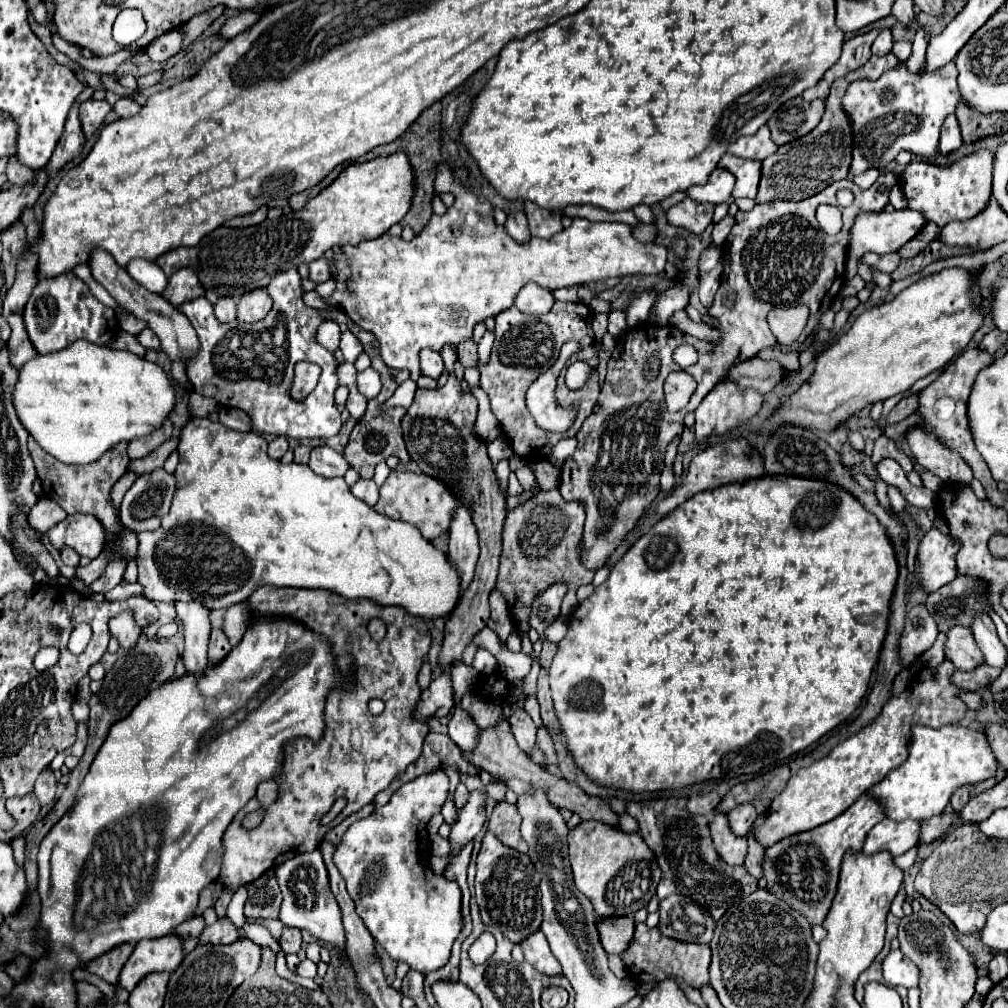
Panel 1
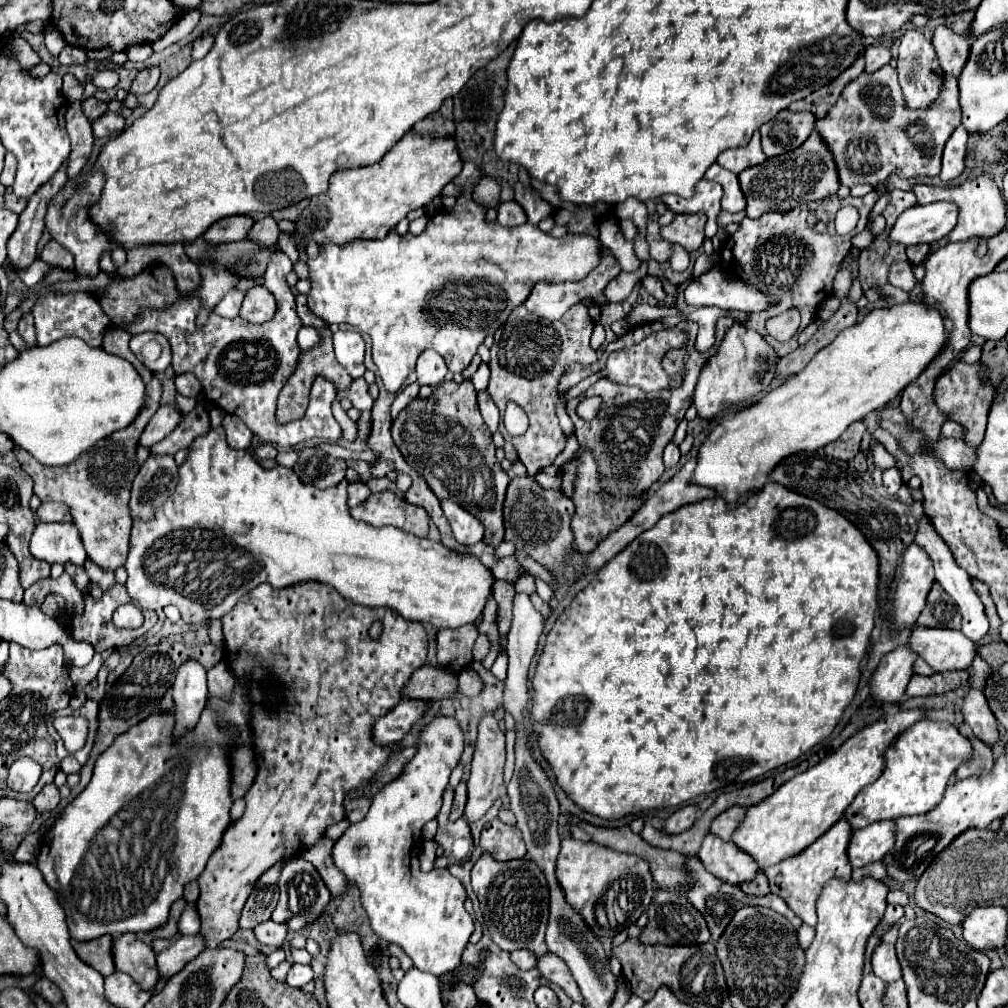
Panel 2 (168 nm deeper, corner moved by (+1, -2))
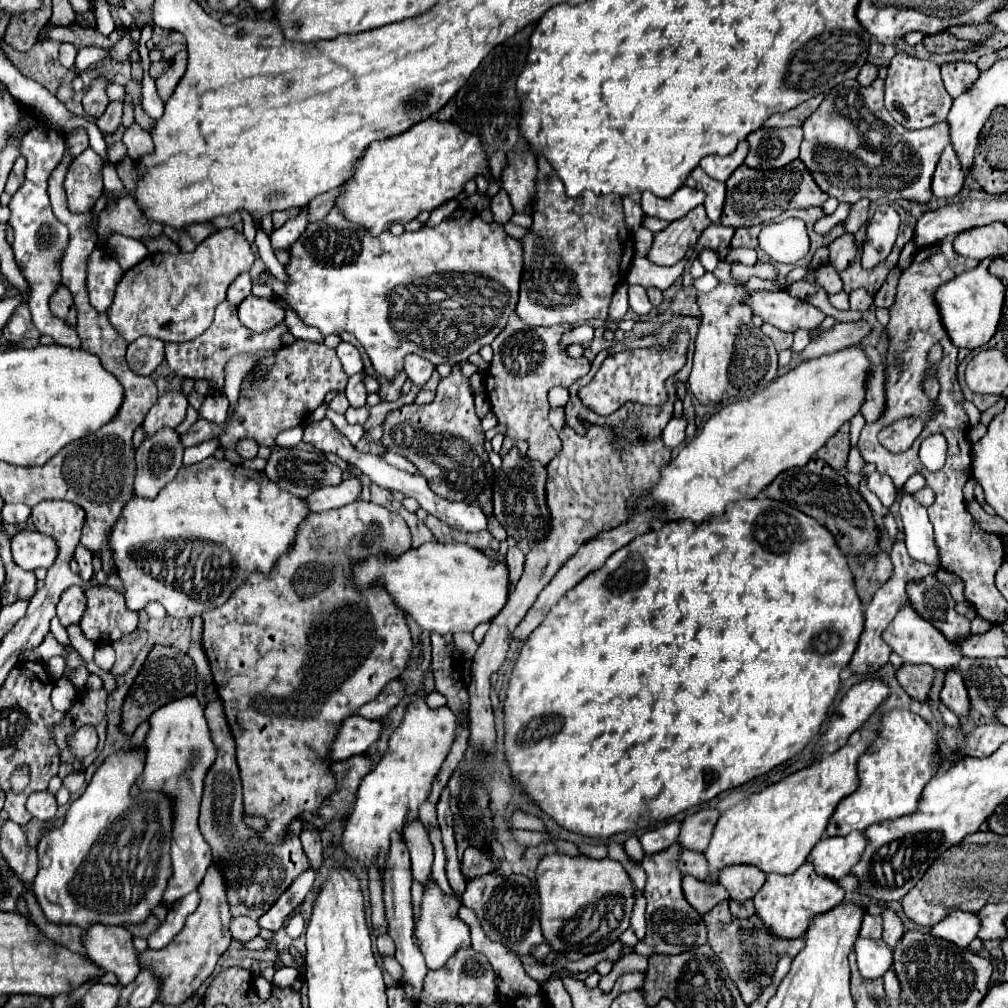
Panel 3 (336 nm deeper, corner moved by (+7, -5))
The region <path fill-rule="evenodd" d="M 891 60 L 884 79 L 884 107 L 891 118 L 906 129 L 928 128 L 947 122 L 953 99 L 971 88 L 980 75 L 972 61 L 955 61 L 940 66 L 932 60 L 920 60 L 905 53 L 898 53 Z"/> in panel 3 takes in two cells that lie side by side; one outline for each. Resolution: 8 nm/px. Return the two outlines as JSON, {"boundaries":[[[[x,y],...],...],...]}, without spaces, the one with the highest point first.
{"boundaries":[[[[898,53],[891,60],[884,79],[884,107],[891,118],[906,129],[928,128],[947,122],[953,98],[943,84],[941,66],[932,60],[920,60],[905,53]]],[[[955,61],[941,66],[941,77],[948,95],[961,96],[978,81],[979,68],[972,61]]]]}

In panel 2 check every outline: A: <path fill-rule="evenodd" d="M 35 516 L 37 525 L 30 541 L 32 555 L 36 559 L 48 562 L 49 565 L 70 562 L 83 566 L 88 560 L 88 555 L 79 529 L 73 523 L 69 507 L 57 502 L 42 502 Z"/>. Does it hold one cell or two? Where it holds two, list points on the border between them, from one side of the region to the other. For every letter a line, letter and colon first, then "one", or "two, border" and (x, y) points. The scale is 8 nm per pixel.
A: two, border (37, 522), (55, 521), (72, 522)

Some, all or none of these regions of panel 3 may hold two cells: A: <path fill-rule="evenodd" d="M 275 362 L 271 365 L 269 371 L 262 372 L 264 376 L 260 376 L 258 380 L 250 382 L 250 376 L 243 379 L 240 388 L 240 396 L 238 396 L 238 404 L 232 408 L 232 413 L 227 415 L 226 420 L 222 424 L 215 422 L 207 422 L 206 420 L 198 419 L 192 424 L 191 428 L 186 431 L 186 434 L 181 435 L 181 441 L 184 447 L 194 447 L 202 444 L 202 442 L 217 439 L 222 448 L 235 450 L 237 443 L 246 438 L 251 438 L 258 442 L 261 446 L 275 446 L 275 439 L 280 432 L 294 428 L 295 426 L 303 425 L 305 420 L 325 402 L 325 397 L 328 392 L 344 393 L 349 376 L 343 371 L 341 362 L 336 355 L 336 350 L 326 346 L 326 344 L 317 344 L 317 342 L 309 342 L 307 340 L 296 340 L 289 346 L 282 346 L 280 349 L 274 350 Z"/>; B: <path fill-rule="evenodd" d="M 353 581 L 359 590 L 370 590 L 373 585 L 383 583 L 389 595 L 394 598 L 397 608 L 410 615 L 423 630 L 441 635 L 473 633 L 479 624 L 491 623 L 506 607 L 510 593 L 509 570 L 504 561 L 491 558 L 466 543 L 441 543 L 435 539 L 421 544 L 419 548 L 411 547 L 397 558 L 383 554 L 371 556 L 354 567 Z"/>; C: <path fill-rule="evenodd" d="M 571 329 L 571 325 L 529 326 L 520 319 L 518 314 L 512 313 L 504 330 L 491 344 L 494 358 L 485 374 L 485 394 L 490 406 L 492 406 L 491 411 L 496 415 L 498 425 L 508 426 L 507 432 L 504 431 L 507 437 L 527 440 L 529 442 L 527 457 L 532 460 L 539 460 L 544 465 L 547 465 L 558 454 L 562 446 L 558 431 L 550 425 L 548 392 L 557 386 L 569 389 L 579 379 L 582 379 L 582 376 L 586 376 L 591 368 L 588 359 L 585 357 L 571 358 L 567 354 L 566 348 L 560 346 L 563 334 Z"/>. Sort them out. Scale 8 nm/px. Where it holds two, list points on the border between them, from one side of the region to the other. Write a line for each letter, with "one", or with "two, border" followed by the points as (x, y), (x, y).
A: one
B: one
C: one

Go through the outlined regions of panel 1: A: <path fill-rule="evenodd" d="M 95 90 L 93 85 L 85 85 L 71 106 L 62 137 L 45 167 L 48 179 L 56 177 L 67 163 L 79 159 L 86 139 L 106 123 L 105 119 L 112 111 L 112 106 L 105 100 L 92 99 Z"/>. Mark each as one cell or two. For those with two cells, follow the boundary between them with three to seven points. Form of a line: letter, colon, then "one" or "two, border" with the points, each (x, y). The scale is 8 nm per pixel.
A: two, border (91, 98), (85, 99), (77, 110), (78, 121), (86, 138)

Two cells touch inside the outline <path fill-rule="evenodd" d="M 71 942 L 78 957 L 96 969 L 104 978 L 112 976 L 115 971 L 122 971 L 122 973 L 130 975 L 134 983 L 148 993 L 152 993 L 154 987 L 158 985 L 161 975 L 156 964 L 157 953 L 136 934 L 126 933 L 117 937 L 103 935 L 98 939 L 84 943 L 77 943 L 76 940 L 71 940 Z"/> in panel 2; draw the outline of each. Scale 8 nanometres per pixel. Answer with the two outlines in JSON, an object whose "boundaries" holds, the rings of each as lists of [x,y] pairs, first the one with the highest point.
{"boundaries":[[[[126,933],[115,937],[113,958],[115,971],[130,975],[140,989],[152,993],[161,978],[156,964],[157,953],[136,934]]],[[[103,935],[84,943],[77,943],[76,940],[71,940],[71,942],[78,957],[96,969],[104,978],[115,973],[115,958],[113,958],[115,937]]]]}

